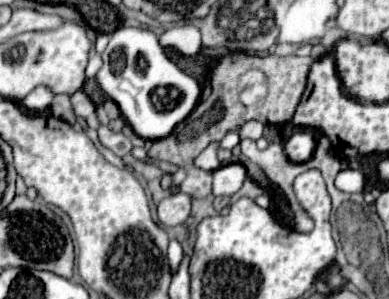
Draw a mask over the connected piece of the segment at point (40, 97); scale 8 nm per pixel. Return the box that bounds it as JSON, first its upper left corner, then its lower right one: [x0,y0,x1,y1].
[22,86,54,112]

